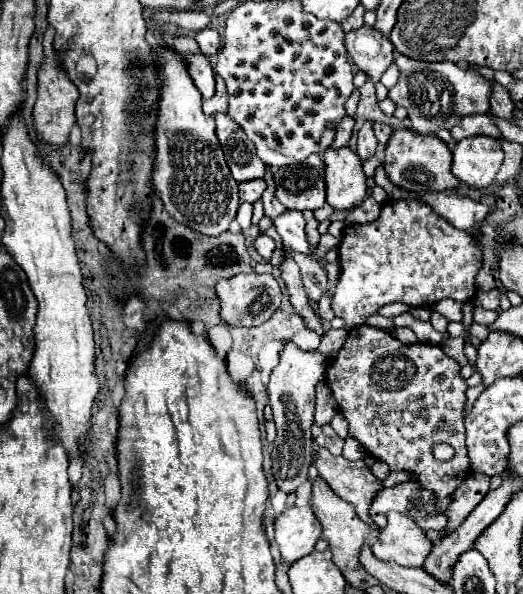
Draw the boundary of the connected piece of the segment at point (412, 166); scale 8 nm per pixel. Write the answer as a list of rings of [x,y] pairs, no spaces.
[[[394,131],[384,153],[386,153],[384,169],[390,181],[406,191],[436,193],[436,191],[450,191],[460,185],[458,181],[454,181],[454,175],[450,173],[452,153],[448,145],[438,137],[426,137],[416,131]]]

